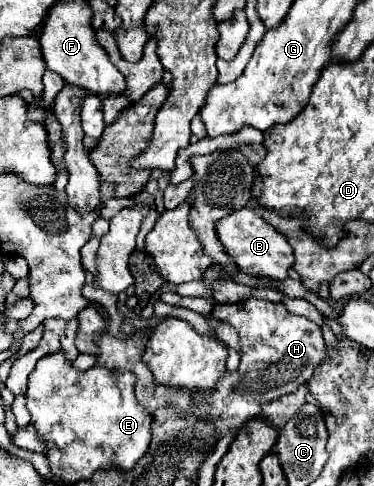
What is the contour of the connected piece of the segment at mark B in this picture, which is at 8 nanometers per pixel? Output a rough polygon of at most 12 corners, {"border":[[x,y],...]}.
{"border":[[250,207],[216,223],[240,271],[286,279],[294,253]]}

